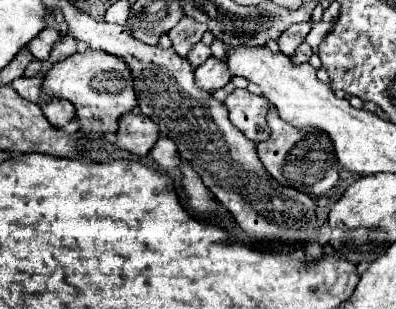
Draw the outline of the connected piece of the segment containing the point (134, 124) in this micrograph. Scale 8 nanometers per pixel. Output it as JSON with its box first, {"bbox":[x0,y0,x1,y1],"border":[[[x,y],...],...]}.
{"bbox":[117,114,159,156],"border":[[[125,114],[119,120],[119,132],[117,132],[117,148],[145,156],[153,144],[159,138],[159,128],[157,124],[143,116],[143,114]]]}

